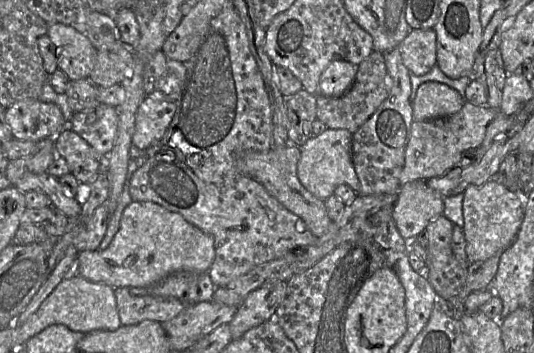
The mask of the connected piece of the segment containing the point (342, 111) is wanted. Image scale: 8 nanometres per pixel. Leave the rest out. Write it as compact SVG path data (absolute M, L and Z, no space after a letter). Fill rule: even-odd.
M373 50L358 65L356 78L351 89L340 97L317 96L317 118L330 129L345 129L355 133L386 100L392 87L384 60L384 54Z

